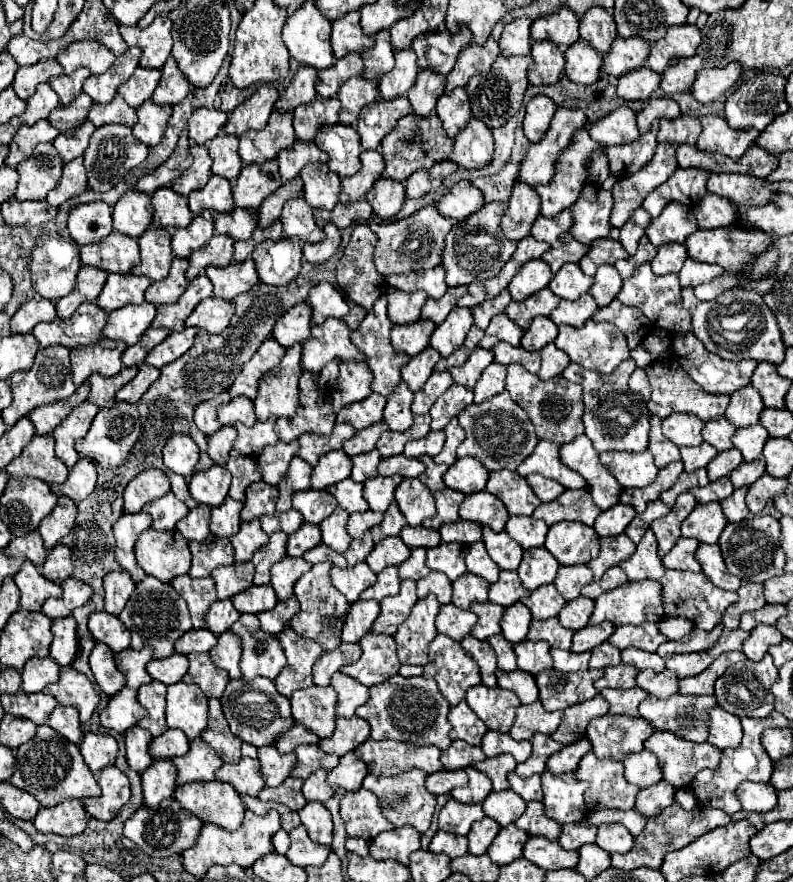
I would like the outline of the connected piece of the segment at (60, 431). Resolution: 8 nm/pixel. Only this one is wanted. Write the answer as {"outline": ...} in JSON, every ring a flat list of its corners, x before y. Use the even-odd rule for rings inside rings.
{"outline":[[84,401,78,407,74,407,72,413,52,431,52,437,56,441,56,455,68,469,72,469,78,461,74,443,88,433,96,413,98,413,98,405]]}

